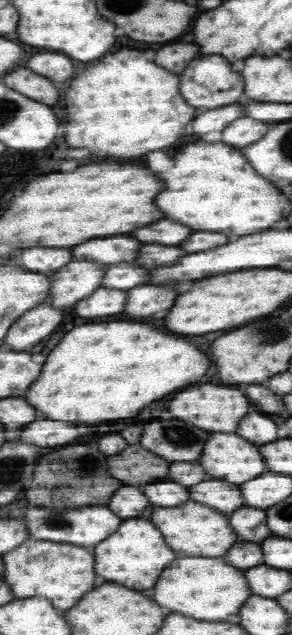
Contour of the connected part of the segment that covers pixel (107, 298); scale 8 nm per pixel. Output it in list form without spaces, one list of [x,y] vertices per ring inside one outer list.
[[[101,287],[96,289],[97,293],[85,297],[79,303],[74,305],[75,313],[79,317],[111,317],[119,315],[127,303],[127,291],[117,291],[117,289],[107,289]]]

